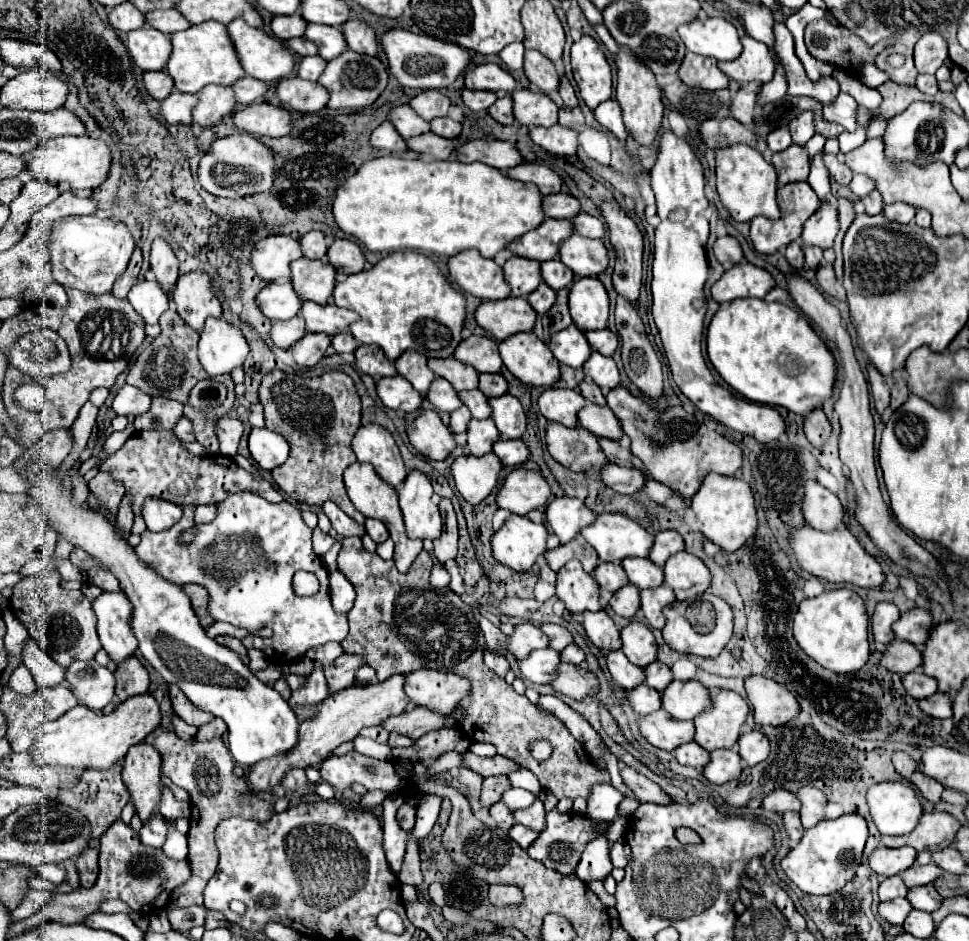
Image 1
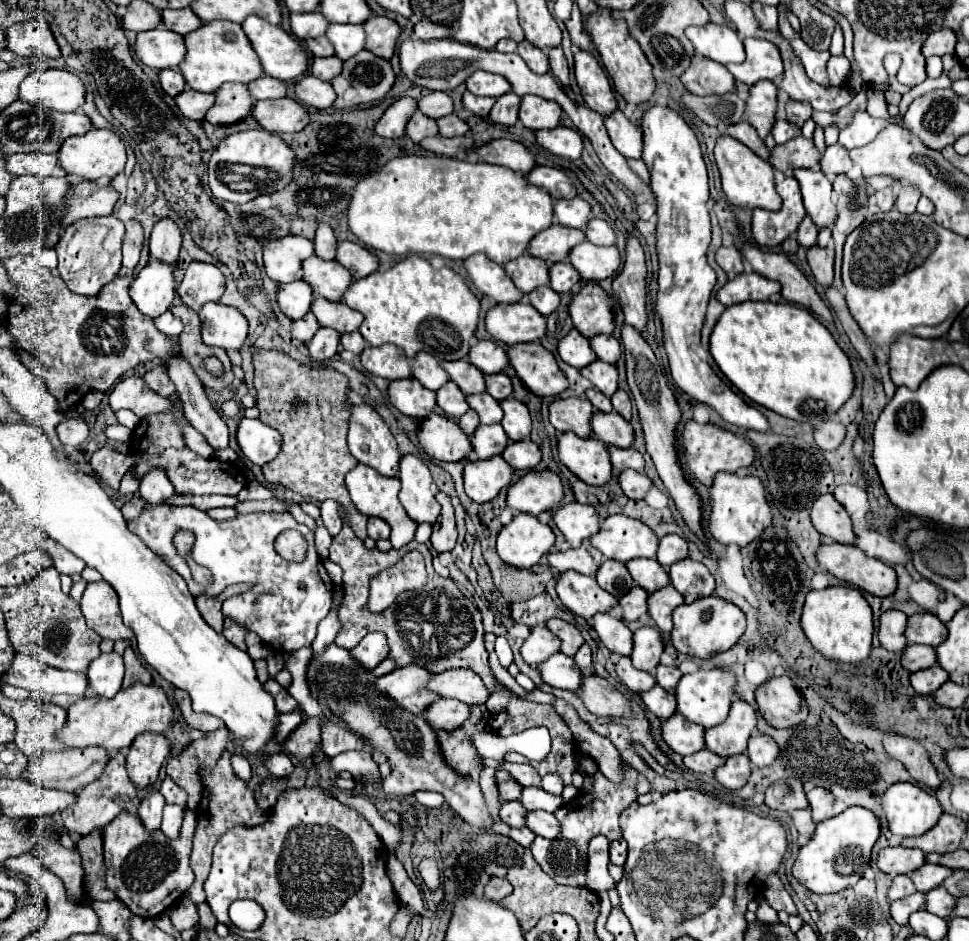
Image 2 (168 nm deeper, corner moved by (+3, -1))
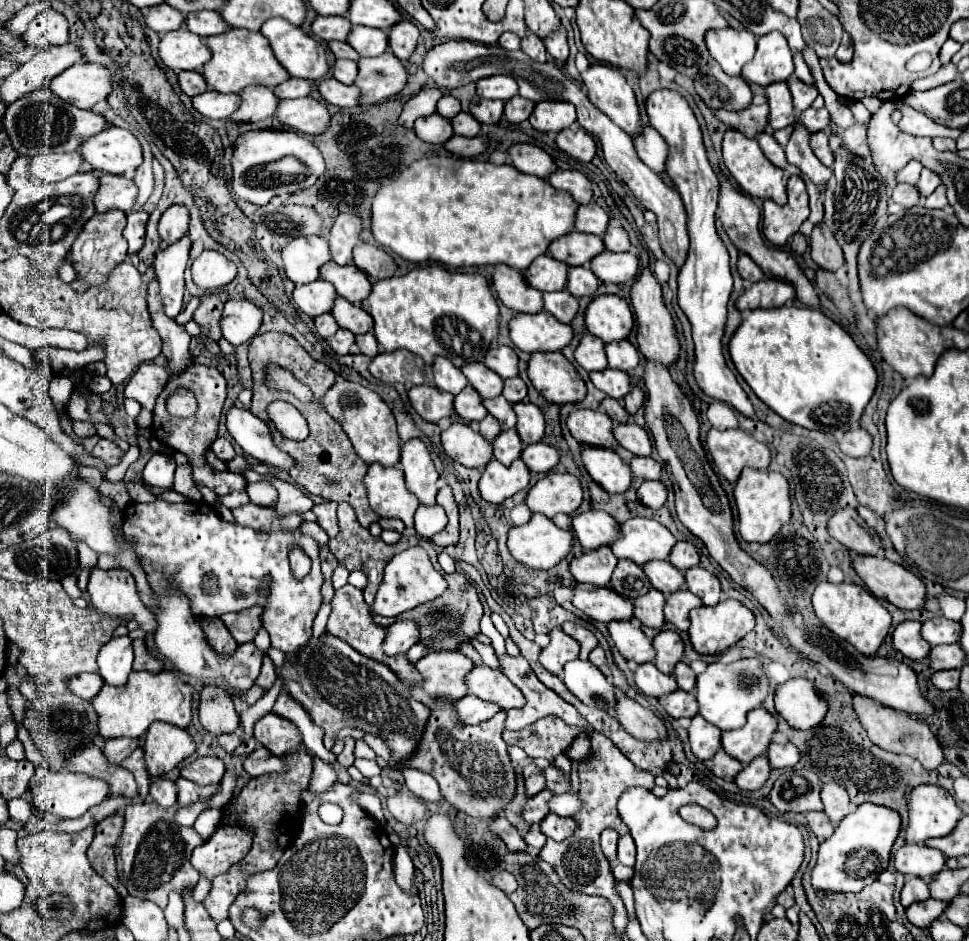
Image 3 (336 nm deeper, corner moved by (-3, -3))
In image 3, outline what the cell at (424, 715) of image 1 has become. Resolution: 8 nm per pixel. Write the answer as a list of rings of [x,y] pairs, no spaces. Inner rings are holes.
[[[466,695],[460,701],[456,701],[456,711],[462,723],[470,723],[470,725],[478,725],[490,717],[494,717],[498,711],[502,711],[502,707],[498,707],[496,703],[486,703],[482,699],[478,699],[476,695]]]

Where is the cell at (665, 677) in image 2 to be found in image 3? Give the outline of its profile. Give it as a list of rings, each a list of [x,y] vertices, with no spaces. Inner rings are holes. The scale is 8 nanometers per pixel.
[[[678,663],[676,665],[676,671],[674,671],[676,679],[678,679],[678,687],[684,689],[684,691],[692,691],[694,685],[696,685],[696,673],[686,665],[686,663]]]

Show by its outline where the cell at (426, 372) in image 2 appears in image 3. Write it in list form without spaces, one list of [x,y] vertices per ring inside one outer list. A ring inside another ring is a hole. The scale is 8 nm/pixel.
[[[436,357],[432,367],[434,367],[434,383],[442,391],[458,395],[468,385],[468,379],[462,375],[458,367],[454,367],[454,363],[450,363],[450,359]]]

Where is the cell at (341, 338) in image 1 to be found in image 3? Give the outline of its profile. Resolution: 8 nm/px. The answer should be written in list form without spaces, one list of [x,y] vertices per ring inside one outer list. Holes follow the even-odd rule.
[[[364,333],[364,335],[356,335],[356,345],[358,349],[368,355],[368,357],[376,357],[378,355],[378,341],[374,339],[372,333]]]

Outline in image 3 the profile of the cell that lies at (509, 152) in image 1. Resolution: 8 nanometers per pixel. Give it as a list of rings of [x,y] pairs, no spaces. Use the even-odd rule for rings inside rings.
[[[518,143],[518,145],[512,145],[508,153],[512,157],[512,165],[518,171],[528,173],[528,175],[538,175],[538,177],[546,179],[554,169],[558,169],[554,159],[536,145]]]

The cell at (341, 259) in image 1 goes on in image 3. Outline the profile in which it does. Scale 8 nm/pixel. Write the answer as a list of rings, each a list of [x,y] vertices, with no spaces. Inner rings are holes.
[[[358,243],[354,247],[354,265],[364,271],[372,283],[388,279],[396,271],[394,259],[382,247],[374,247],[368,243]]]

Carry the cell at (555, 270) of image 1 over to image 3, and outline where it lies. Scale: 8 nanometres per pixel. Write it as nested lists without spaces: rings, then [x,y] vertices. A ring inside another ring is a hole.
[[[570,267],[566,289],[568,289],[574,297],[594,295],[598,287],[600,287],[600,281],[598,281],[598,277],[592,275],[592,271],[590,271],[588,267]]]

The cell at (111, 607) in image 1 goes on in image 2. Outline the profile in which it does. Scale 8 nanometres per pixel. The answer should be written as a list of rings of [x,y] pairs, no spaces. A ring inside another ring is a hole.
[[[88,583],[80,609],[86,617],[86,623],[102,637],[110,641],[120,641],[120,639],[132,639],[134,633],[122,623],[118,601],[116,601],[116,591],[106,583]]]

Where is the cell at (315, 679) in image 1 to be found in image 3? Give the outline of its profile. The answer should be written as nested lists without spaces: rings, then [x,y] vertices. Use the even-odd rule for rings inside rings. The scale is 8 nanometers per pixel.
[[[266,713],[254,723],[254,737],[274,755],[286,755],[300,747],[298,729],[274,713]]]

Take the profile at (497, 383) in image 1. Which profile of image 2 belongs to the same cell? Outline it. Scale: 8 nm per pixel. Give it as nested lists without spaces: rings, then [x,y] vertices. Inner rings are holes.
[[[496,373],[496,375],[486,375],[486,391],[496,399],[502,401],[506,397],[512,395],[512,383],[504,373]]]

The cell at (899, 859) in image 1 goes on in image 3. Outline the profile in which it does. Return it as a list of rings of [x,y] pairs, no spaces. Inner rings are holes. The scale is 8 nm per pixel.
[[[906,843],[902,849],[896,851],[894,865],[896,865],[896,871],[900,871],[904,875],[932,879],[936,873],[940,873],[944,869],[946,857],[938,849]]]

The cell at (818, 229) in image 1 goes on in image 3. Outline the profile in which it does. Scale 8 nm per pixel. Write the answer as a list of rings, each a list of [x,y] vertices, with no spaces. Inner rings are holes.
[[[800,123],[794,125],[794,133],[790,137],[790,143],[786,145],[786,157],[802,173],[806,173],[818,185],[818,189],[824,193],[826,183],[832,177],[832,169],[824,167],[818,161],[818,157],[814,155],[812,147],[810,147],[810,131],[806,131],[806,127],[802,127]]]

